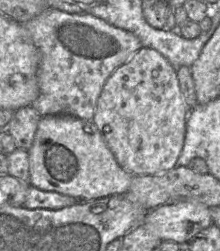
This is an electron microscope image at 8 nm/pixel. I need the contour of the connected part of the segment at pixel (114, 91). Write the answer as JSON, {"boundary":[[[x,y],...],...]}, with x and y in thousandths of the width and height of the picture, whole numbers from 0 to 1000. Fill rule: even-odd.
{"boundary":[[[641,187],[477,327],[423,490],[564,677],[605,701],[709,697],[805,661],[859,442],[800,271],[714,199]]]}

